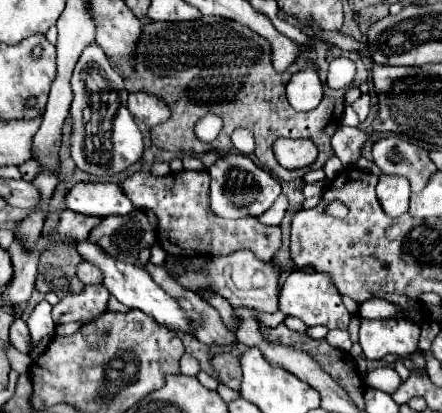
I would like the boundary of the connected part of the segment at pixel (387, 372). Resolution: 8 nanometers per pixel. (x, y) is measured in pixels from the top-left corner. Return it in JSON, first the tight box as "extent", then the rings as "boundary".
{"extent":[366,367,400,395],"boundary":[[[378,367],[366,375],[366,385],[392,395],[400,387],[400,377],[392,367]]]}

